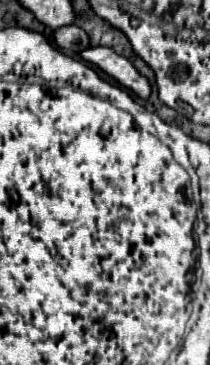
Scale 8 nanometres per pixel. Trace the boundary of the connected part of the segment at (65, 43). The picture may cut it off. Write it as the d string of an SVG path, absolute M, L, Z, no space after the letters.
M65 25L65 27L59 27L53 31L53 37L55 37L55 43L61 47L61 49L67 49L67 51L83 51L89 47L89 37L83 29L75 27L75 25Z

